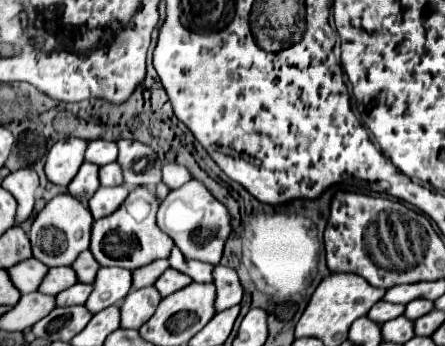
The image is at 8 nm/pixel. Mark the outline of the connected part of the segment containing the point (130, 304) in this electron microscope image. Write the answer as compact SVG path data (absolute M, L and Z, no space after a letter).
M144 287L144 289L132 289L128 297L122 301L122 327L124 329L140 329L148 317L156 311L156 305L160 303L162 295L156 287Z

